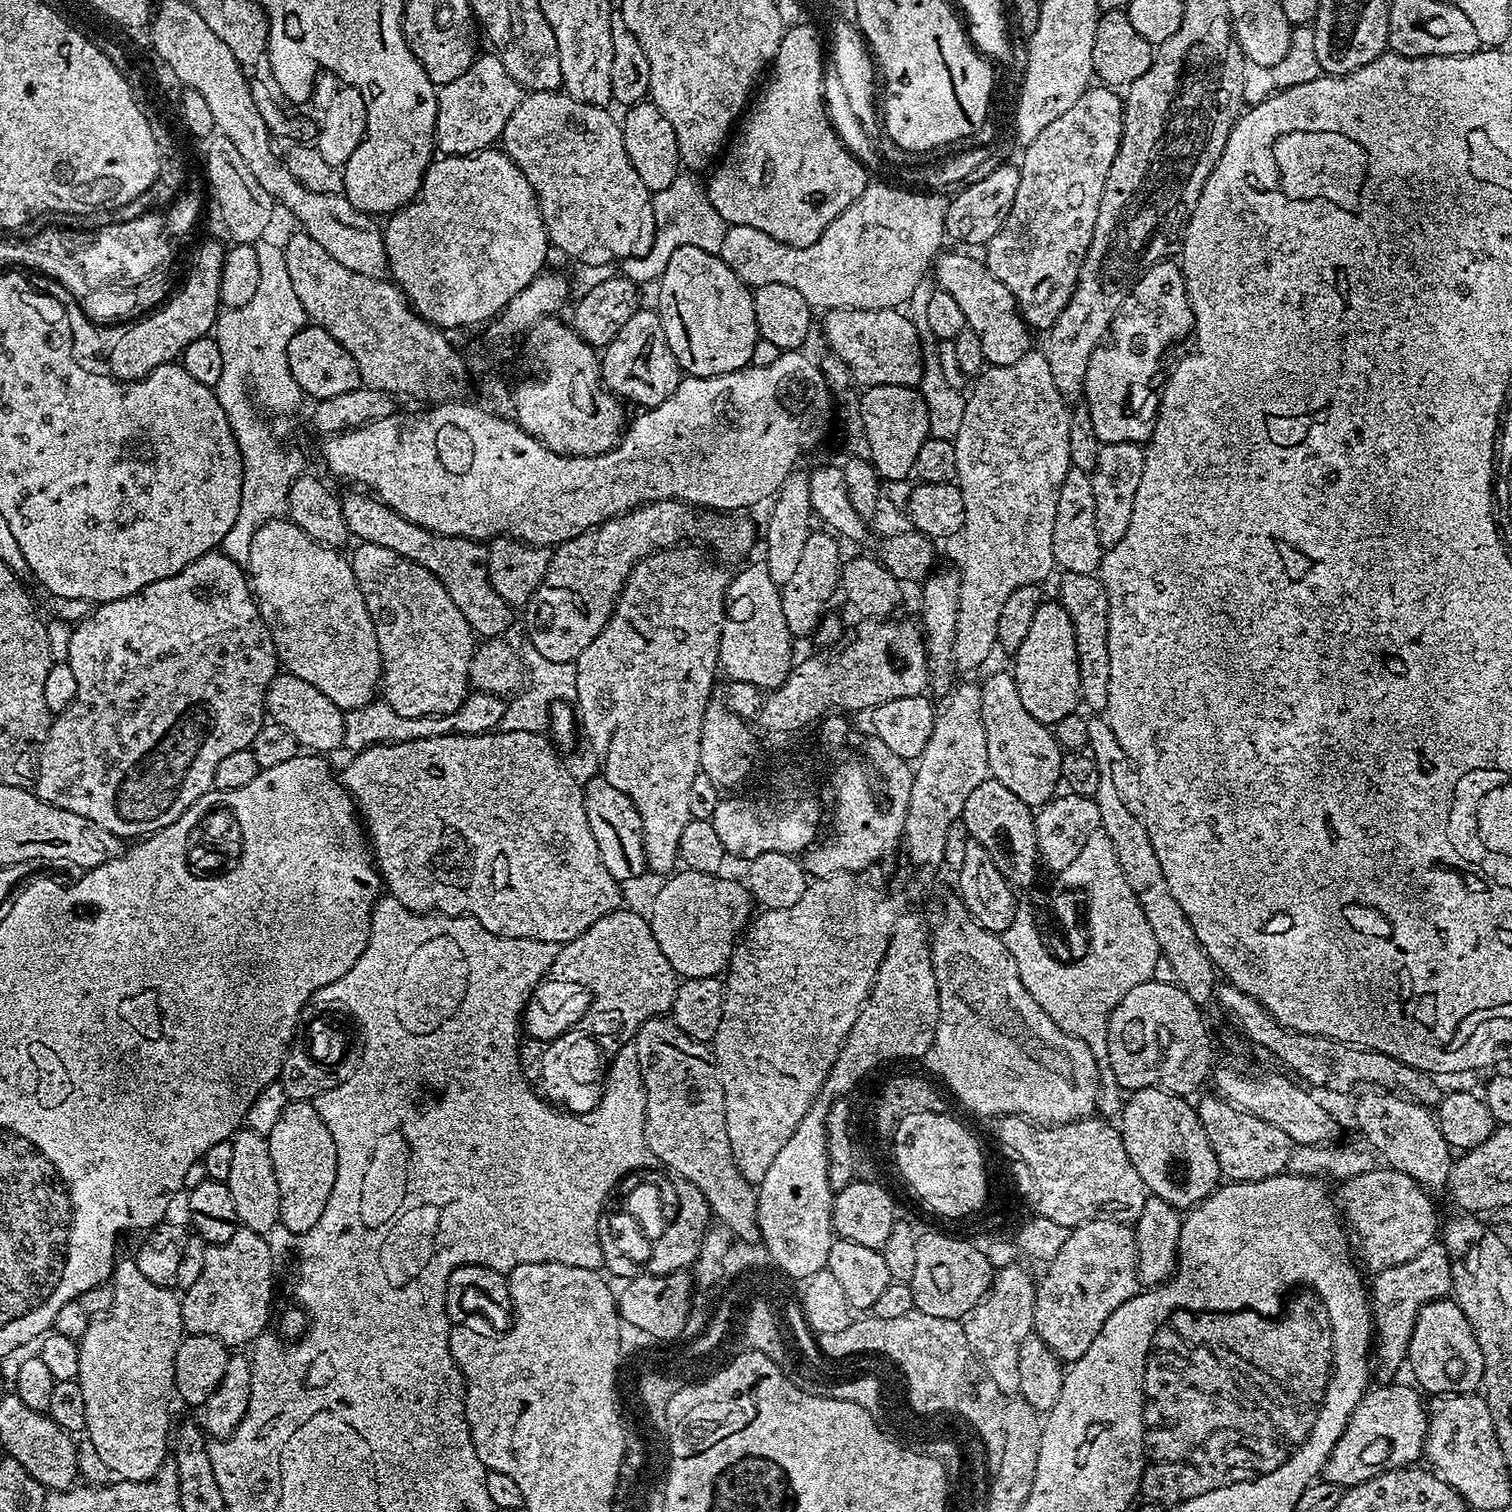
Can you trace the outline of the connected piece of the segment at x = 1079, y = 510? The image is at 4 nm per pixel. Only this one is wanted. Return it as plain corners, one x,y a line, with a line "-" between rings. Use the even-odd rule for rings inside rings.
1071,467
1062,478
1062,490
1058,490
1058,514
1054,514
1054,558
1056,568
1074,574
1096,574
1105,549
1098,542
1098,526
1094,522
1094,486
1089,473

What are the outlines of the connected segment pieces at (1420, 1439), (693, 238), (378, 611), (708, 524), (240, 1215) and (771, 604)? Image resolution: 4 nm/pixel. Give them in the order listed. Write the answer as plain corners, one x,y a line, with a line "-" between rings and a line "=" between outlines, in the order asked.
1384,1382
1379,1386
1369,1387
1358,1406
1350,1414
1348,1424
1342,1430
1338,1442
1328,1454
1322,1469
1322,1480
1336,1484
1341,1490
1353,1488
1367,1480
1373,1480
1384,1472
1391,1472
1394,1468
1407,1468
1421,1459
1424,1450
1424,1439
1428,1436
1428,1413
1425,1401
1420,1401
1421,1393
1411,1383
1396,1384
=
681,174
674,182
652,195
652,213
655,218
655,238
650,250
645,255
623,257
620,262
621,275
630,278
638,286
644,283
657,281
665,272
665,268
672,254
680,246
698,246
707,253
719,255
722,243
728,233
730,225
718,214
718,210
708,200
703,187
690,176
=
363,542
357,543
355,546
357,548
350,552
350,563
354,570
354,578
358,582
358,590
362,590
364,595
366,610
370,614
370,622
374,622
374,634
378,638
378,650
380,651
379,691
382,693
383,703
390,705
398,714
402,714
402,718
445,716
454,710
458,710
463,706
465,698
470,694
470,681
468,679
470,662
478,647
478,637
472,631
470,622
466,622
466,618
462,618
462,610
458,610
458,606
454,606
454,598
450,598
446,586
442,586
440,579
418,562
414,562
410,558
402,558
402,554
394,554
394,550
386,550
386,546
374,546
=
659,500
623,512
605,524
586,530
578,538
555,545
546,578
522,612
528,623
527,643
532,644
542,658
550,658
550,662
576,661
582,650
608,625
620,591
638,561
664,548
677,547
687,541
684,540
687,536
701,536
721,556
721,561
743,561
743,556
758,544
758,528
756,532
755,526
744,516
747,515
717,514
712,510
698,514
693,505
680,500
=
242,1128
231,1141
233,1161
230,1177
225,1184
234,1201
236,1219
243,1227
260,1235
267,1235
269,1230
277,1227
281,1208
281,1194
278,1191
278,1180
274,1175
267,1139
257,1132
=
762,562
756,564
745,563
740,573
731,577
726,593
724,605
724,625
720,639
720,663
723,675
728,680
750,682
761,690
781,688
788,675
792,673
794,659
792,660
792,644
794,638
787,632
786,618
782,612
780,601
780,588
770,578
770,570

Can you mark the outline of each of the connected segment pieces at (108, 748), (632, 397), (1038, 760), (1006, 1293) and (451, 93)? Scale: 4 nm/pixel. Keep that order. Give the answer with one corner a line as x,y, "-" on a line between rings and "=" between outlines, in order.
223,550
202,554
172,577
150,582
129,597
95,605
91,614
73,628
76,629
68,636
66,662
70,670
74,670
78,694
74,694
74,702
70,702
70,706
66,706
66,710
53,719
50,734
40,751
34,791
39,800
74,814
82,814
82,818
90,818
90,822
102,826
102,830
110,830
118,837
143,838
170,826
170,822
182,815
195,800
202,798
202,794
213,791
214,769
222,762
222,758
235,754
237,750
251,748
254,734
258,734
266,722
264,699
268,687
278,675
274,638
258,610
245,569
235,564
=
659,311
636,312
634,318
614,334
600,356
600,377
609,392
629,405
641,404
639,407
644,410
666,402
666,398
674,394
682,379
682,369
670,350
670,342
666,342
=
1004,670
1004,672
994,673
988,681
983,681
980,684
980,693
982,694
982,726
986,730
986,754
988,755
988,770
991,779
1002,782
1002,786
1006,786
1006,790
1010,790
1010,794
1018,794
1018,798
1022,798
1022,802
1026,802
1029,808
1033,810
1039,809
1041,805
1048,803
1052,797
1057,795
1058,789
1056,789
1056,784
1058,788
1058,785
1061,783
1060,767
1062,766
1064,752
1055,738
1053,729
1047,724
1038,722
1038,718
1034,718
1034,714
1026,714
1026,706
1022,706
1022,698
1018,698
1018,686
1011,671
=
1014,1263
999,1269
993,1275
992,1286
984,1299
968,1313
963,1321
966,1342
976,1352
986,1374
994,1378
998,1390
1005,1398
1012,1398
1020,1391
1018,1386
1018,1349
1034,1332
1034,1302
1037,1281
1026,1269
=
477,55
475,62
454,82
439,85
436,101
436,148
446,156
469,156
493,147
503,137
510,114
518,110
522,89
502,66
499,55

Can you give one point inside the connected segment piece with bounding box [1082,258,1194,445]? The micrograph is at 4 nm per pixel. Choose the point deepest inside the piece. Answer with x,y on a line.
1122,400

